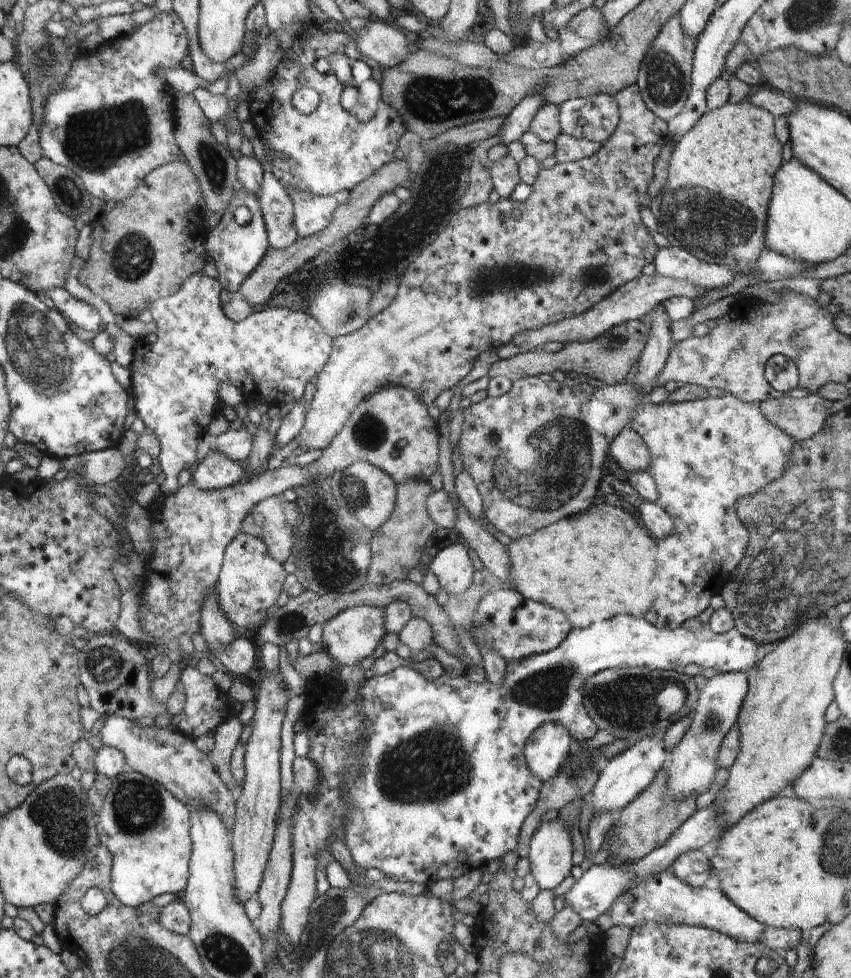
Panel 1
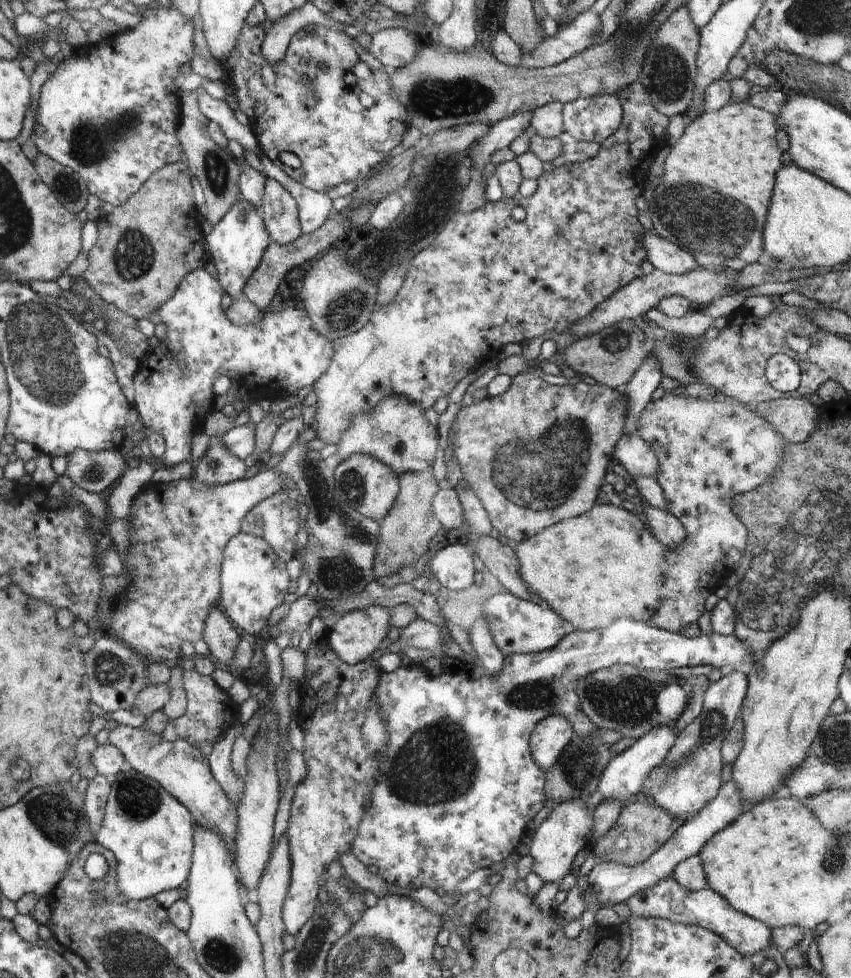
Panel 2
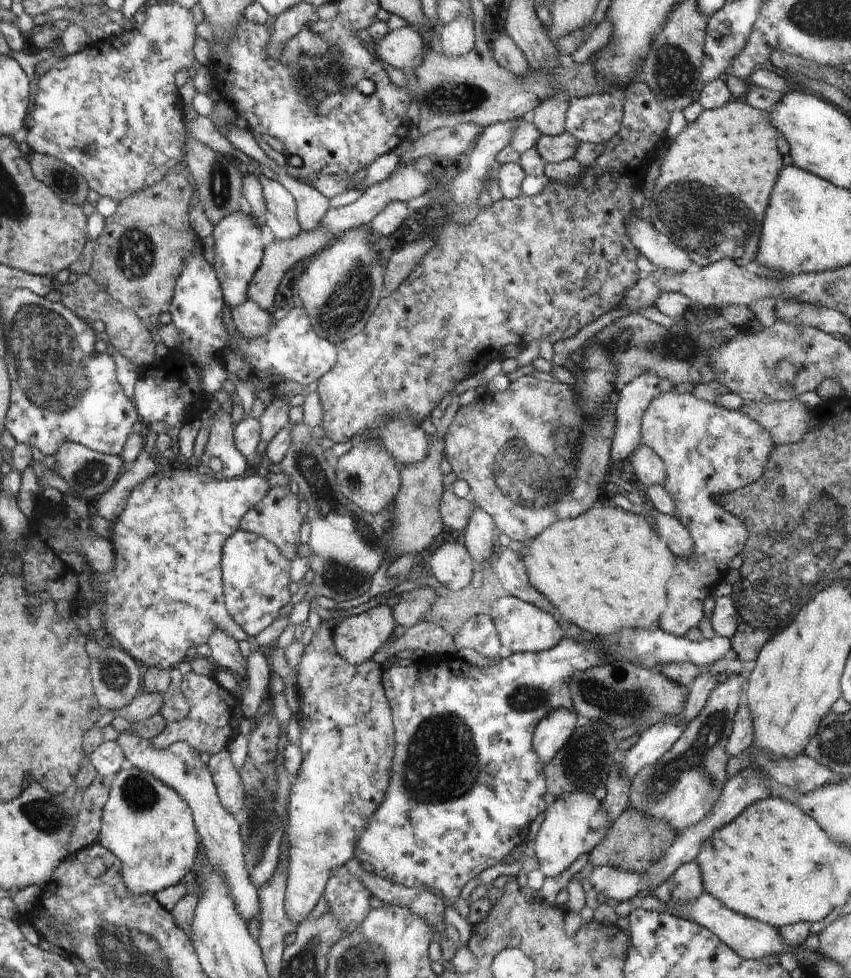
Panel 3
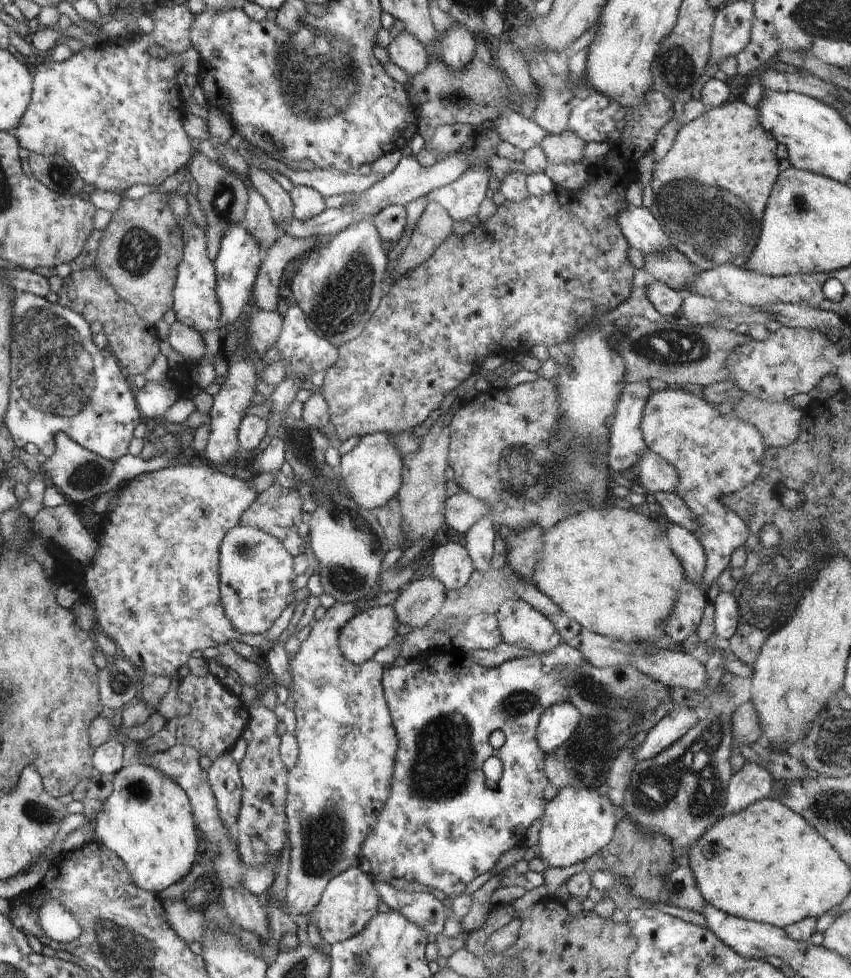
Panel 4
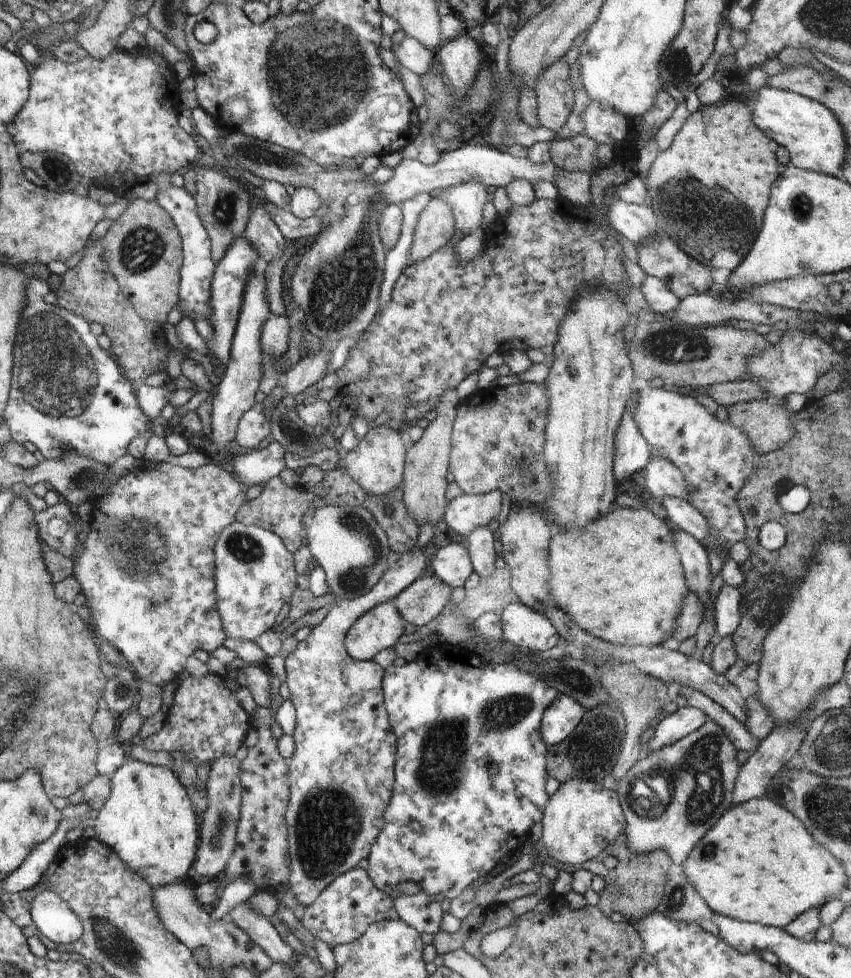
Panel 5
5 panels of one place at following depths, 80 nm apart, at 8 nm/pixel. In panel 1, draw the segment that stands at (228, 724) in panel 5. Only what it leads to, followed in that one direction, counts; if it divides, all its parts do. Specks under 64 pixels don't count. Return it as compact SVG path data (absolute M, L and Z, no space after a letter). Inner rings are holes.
M182 665L180 670L180 681L185 694L184 710L177 715L171 716L171 723L167 727L169 731L178 731L188 735L193 741L200 736L216 731L220 724L226 722L230 717L237 716L234 704L228 693L220 692L212 678L208 678L198 668Z

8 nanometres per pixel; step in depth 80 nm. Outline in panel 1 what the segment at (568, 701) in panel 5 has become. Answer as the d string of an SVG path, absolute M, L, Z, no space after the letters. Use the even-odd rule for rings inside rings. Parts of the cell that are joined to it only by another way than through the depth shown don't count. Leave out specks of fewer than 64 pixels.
M557 722L541 724L526 739L527 768L544 782L554 778L569 755L570 731Z

